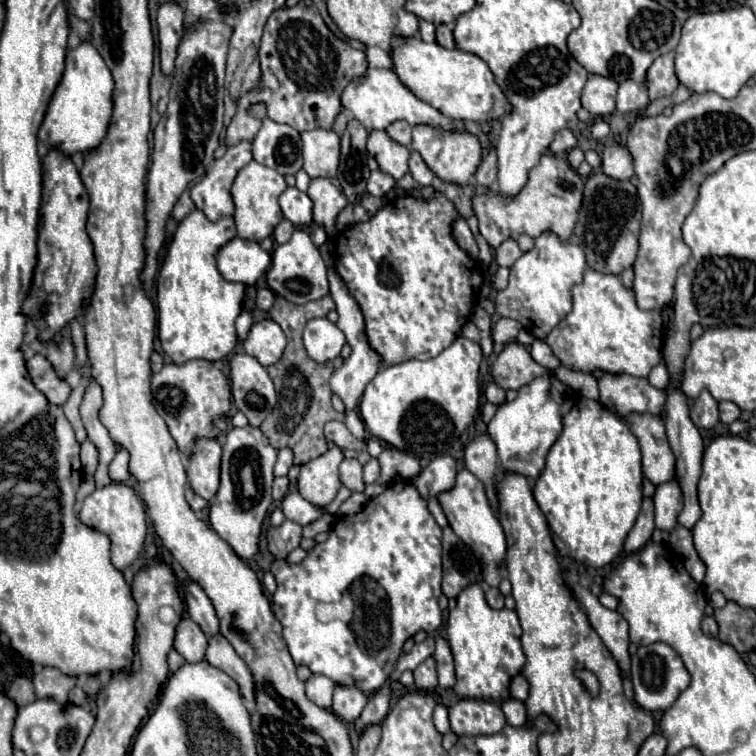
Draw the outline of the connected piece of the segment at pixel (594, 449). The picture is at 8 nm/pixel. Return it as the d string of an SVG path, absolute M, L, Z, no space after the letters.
M580 397L562 419L562 433L548 451L544 473L534 483L534 499L546 515L552 535L566 545L566 551L574 561L596 569L612 563L612 559L622 551L622 543L636 521L642 503L638 439L620 417L610 413L598 401Z

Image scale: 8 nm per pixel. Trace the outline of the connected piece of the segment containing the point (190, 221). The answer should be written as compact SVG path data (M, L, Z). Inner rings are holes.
M194 209L176 229L158 275L158 337L166 357L184 365L192 359L220 361L236 345L234 321L242 311L244 283L226 281L216 269L216 251L232 239L236 225L232 217L208 221Z

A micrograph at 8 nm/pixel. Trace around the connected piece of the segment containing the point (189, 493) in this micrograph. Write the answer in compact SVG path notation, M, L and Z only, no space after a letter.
M186 487L186 501L188 501L188 505L192 507L192 511L200 511L202 507L206 507L206 499L202 499L200 495L196 495L194 491L192 491L192 487Z

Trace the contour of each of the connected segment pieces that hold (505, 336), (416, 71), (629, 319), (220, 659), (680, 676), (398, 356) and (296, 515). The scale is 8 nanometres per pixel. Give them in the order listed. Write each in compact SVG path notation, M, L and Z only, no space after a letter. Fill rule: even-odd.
M498 319L492 327L492 339L494 339L494 343L500 343L500 345L510 343L516 339L520 329L522 329L520 323L514 319Z
M418 35L410 39L392 39L394 71L400 81L422 101L428 101L450 119L496 121L508 115L508 99L496 83L490 67L476 55L462 49L446 49L438 43L424 43Z
M586 269L582 283L572 287L572 311L560 321L560 327L554 327L546 337L552 353L566 369L580 373L594 373L600 369L634 377L648 377L650 369L662 363L662 341L662 315L638 309L634 293L622 287L620 277L602 275L594 269Z
M216 633L208 639L208 649L206 649L206 661L218 669L222 669L226 675L230 675L238 687L240 693L246 701L254 701L254 681L252 681L252 673L246 667L246 663L238 657L238 653L234 651L234 647L228 643L228 639L224 639L224 635Z
M652 643L638 647L632 657L632 683L634 683L634 701L646 711L666 711L678 699L678 695L690 685L690 675L678 657L678 653L666 643Z
M434 191L430 199L402 195L386 203L372 219L356 223L338 235L336 271L362 309L370 347L382 357L382 365L436 357L456 339L462 325L470 319L476 275L478 287L482 285L482 275L476 261L464 253L452 237L452 225L456 219L460 219L458 209L440 191Z
M288 493L282 499L282 511L284 511L286 519L296 521L300 525L308 525L308 523L320 519L320 515L326 513L322 507L308 503L300 493Z

